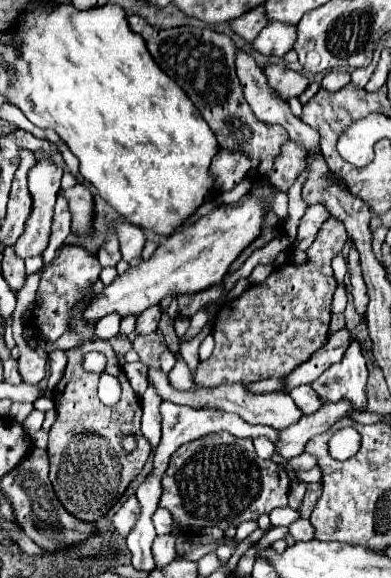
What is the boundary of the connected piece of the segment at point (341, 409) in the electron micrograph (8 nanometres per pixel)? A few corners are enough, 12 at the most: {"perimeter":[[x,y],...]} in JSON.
{"perimeter":[[350,403],[324,405],[278,431],[276,451],[288,461],[352,411]]}

